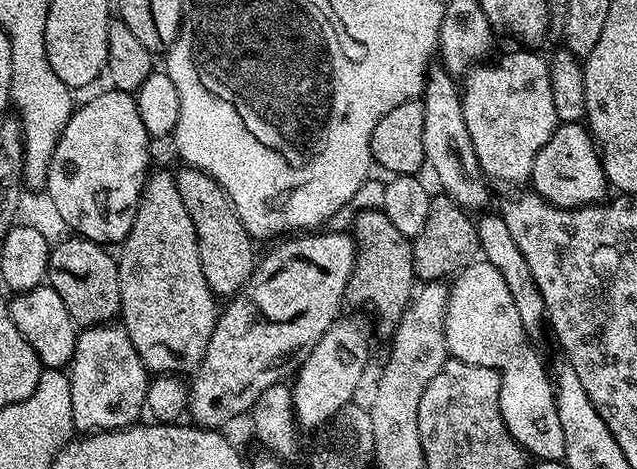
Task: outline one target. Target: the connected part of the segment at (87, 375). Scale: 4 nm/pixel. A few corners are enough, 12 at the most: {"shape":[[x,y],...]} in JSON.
{"shape":[[121,324],[83,329],[74,425],[125,430],[152,378]]}

